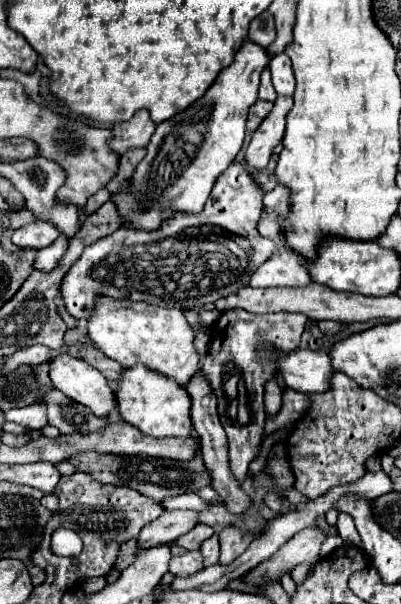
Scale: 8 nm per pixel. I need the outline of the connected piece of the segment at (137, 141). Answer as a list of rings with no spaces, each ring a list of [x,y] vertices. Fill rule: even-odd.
[[[141,109],[137,111],[137,115],[133,115],[133,119],[123,121],[123,123],[115,123],[113,133],[115,137],[111,139],[111,149],[117,153],[125,153],[127,149],[133,147],[147,147],[151,135],[155,133],[155,123],[149,117],[149,111]]]

